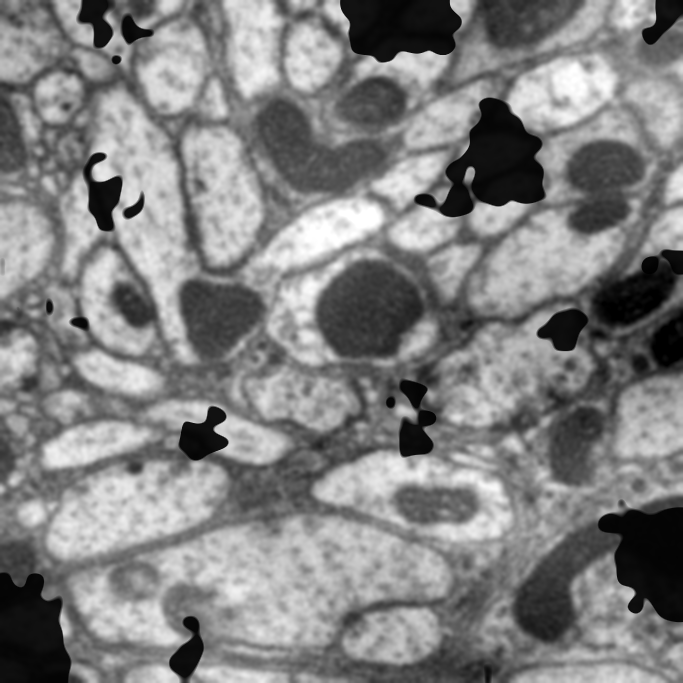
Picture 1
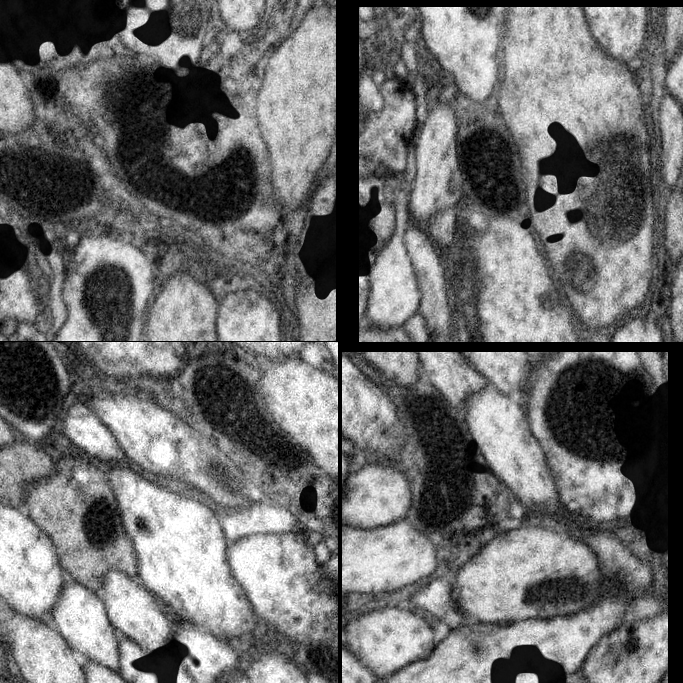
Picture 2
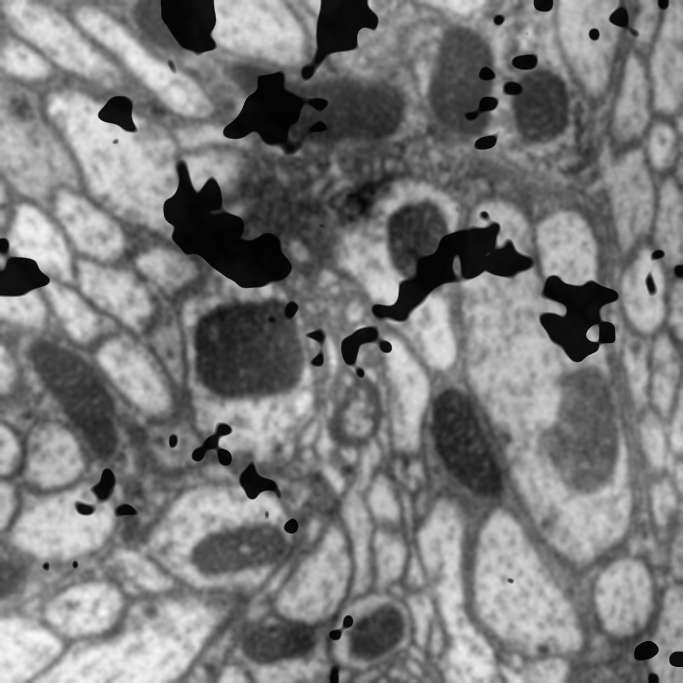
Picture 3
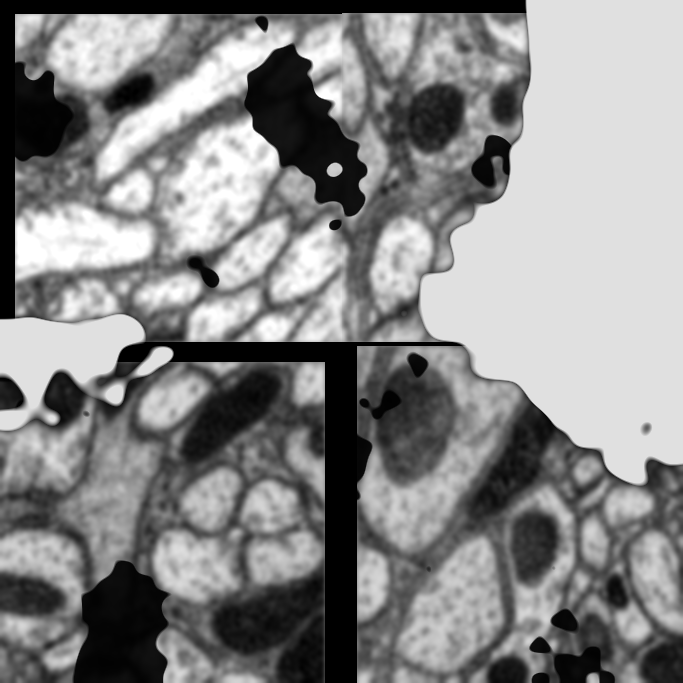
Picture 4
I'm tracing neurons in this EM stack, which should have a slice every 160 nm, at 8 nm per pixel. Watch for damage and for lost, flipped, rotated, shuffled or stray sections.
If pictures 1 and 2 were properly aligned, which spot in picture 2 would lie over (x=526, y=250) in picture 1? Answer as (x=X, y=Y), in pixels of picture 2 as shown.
(x=193, y=603)

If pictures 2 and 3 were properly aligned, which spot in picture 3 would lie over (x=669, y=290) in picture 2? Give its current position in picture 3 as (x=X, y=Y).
(x=648, y=546)

